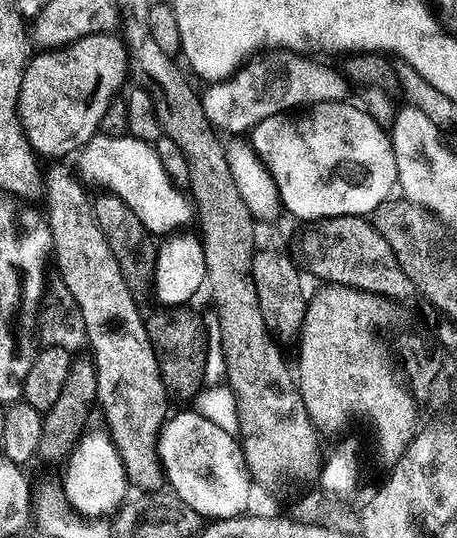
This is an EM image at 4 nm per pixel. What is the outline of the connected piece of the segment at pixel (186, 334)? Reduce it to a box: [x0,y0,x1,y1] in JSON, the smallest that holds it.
[145,306,208,399]

